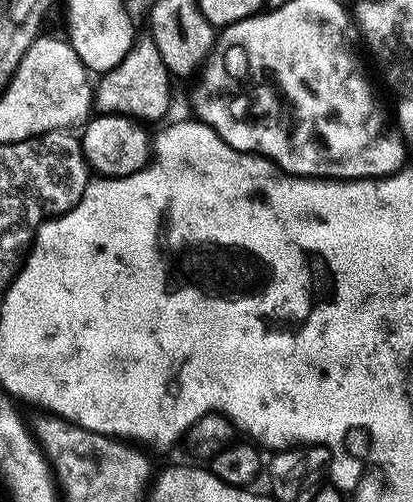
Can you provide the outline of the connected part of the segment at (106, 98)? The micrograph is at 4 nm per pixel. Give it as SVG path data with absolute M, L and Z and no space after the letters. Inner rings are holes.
M140 36L121 63L98 78L99 85L97 81L93 89L94 108L100 114L127 117L136 123L159 121L171 105L171 80L172 74L161 59L161 51L157 51L150 36Z

